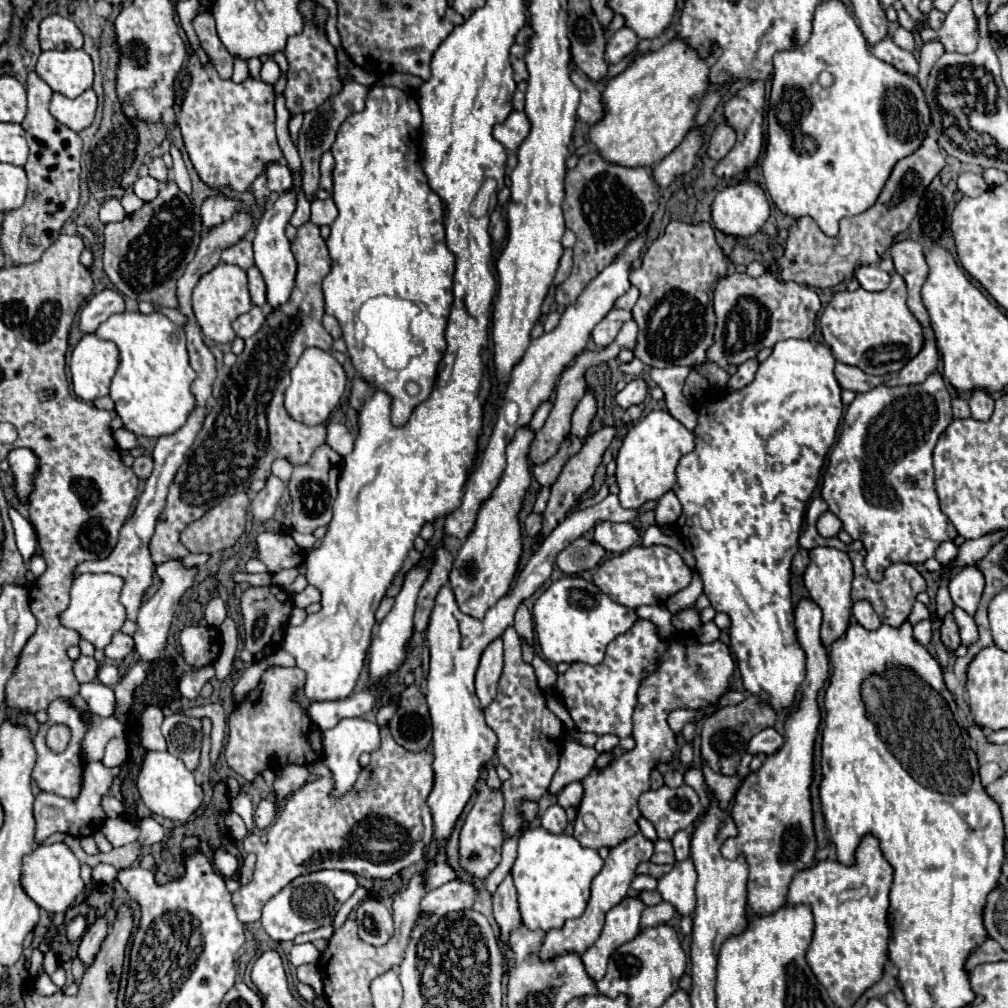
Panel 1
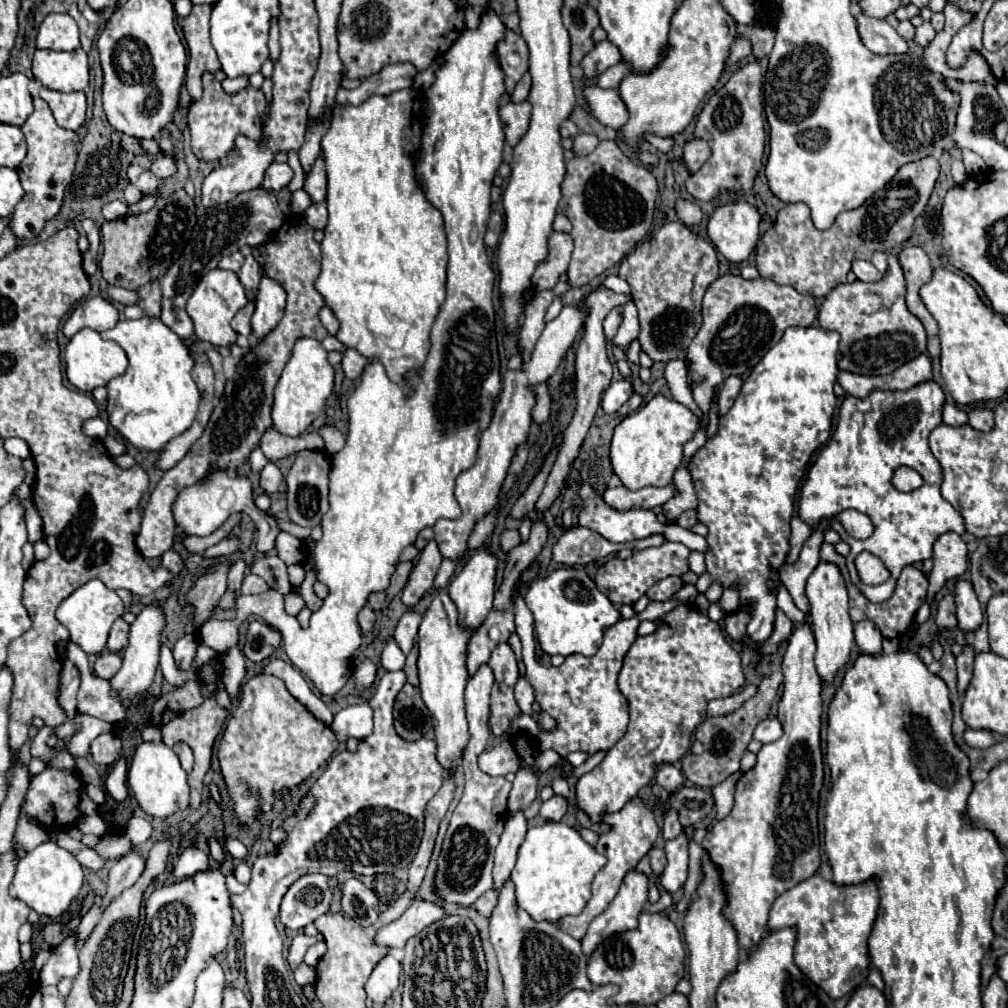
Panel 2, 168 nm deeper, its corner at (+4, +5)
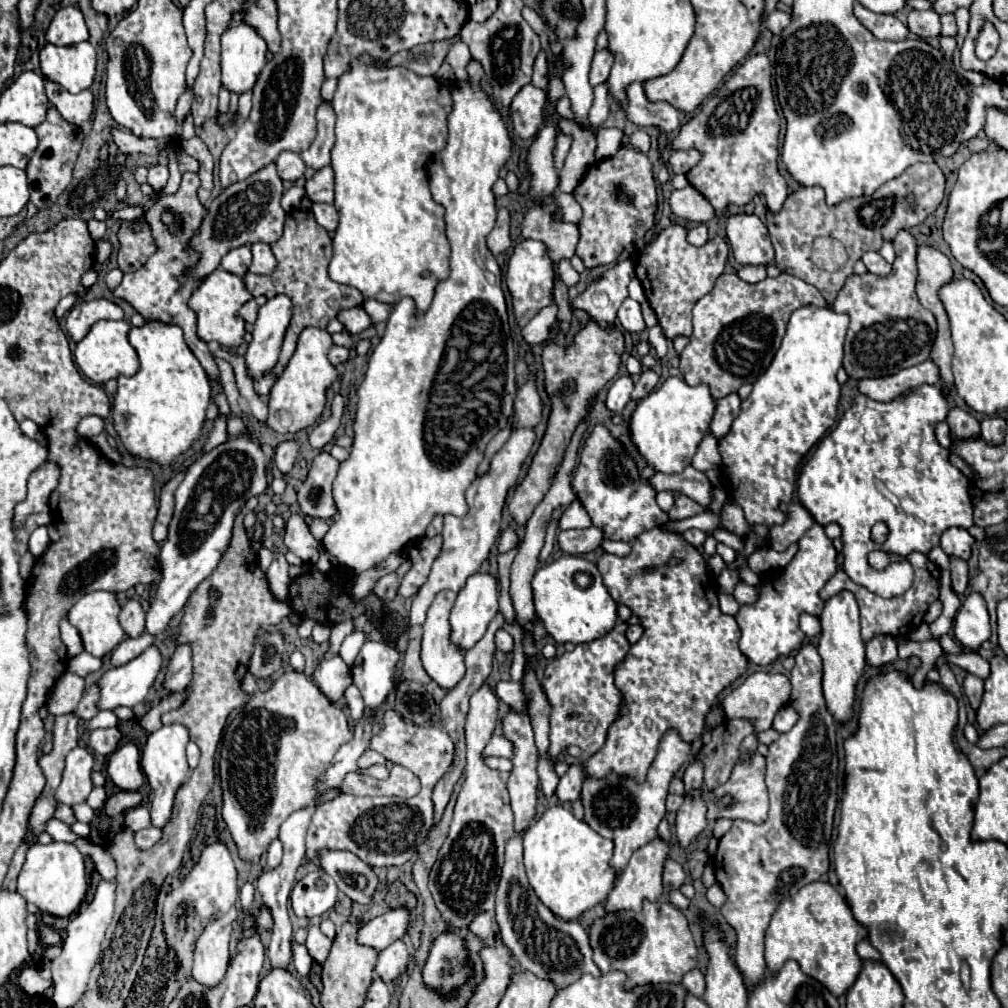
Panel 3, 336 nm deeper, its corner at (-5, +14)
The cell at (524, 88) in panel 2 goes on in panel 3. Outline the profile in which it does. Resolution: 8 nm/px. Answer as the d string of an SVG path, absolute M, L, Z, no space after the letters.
M540 50L540 54L536 56L536 64L534 64L534 76L532 76L532 84L546 90L548 88L548 54L546 50Z

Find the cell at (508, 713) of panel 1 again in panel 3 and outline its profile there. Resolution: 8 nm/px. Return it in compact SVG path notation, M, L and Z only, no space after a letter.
M498 630L498 632L496 632L496 648L502 650L502 652L510 652L512 646L514 646L512 636L510 636L506 630Z

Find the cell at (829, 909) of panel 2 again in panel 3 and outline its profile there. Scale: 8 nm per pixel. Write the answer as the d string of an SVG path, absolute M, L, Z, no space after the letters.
M812 882L790 896L782 906L778 906L768 930L766 930L766 966L774 976L788 960L796 960L802 972L822 986L826 986L834 996L844 994L856 980L862 960L856 954L856 942L866 938L866 928L860 926L844 898L838 890L824 882Z

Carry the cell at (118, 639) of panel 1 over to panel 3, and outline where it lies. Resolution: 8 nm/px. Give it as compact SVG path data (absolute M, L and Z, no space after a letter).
M128 600L120 612L120 626L130 638L138 638L144 632L144 610L138 600Z

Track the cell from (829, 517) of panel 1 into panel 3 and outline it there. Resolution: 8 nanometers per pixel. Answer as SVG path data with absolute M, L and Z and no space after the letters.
M814 524L800 540L798 540L798 552L794 554L792 562L778 572L772 580L772 588L776 592L768 592L768 584L762 584L760 594L754 604L740 606L736 614L736 622L742 630L740 636L740 650L742 654L758 664L766 666L774 662L780 656L788 656L794 650L798 650L806 642L806 634L800 630L798 620L800 614L820 614L824 608L822 598L818 592L822 586L834 576L836 572L836 548L832 546L832 540L824 534L824 528L820 524Z

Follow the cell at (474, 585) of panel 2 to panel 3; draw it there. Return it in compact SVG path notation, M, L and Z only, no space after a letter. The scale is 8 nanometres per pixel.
M480 572L480 574L474 574L472 578L468 578L466 582L466 588L458 592L458 598L452 606L452 612L450 612L450 626L452 626L452 634L450 634L450 640L456 648L460 650L470 650L486 632L490 620L498 614L498 588L496 588L496 580L486 574L486 572Z

